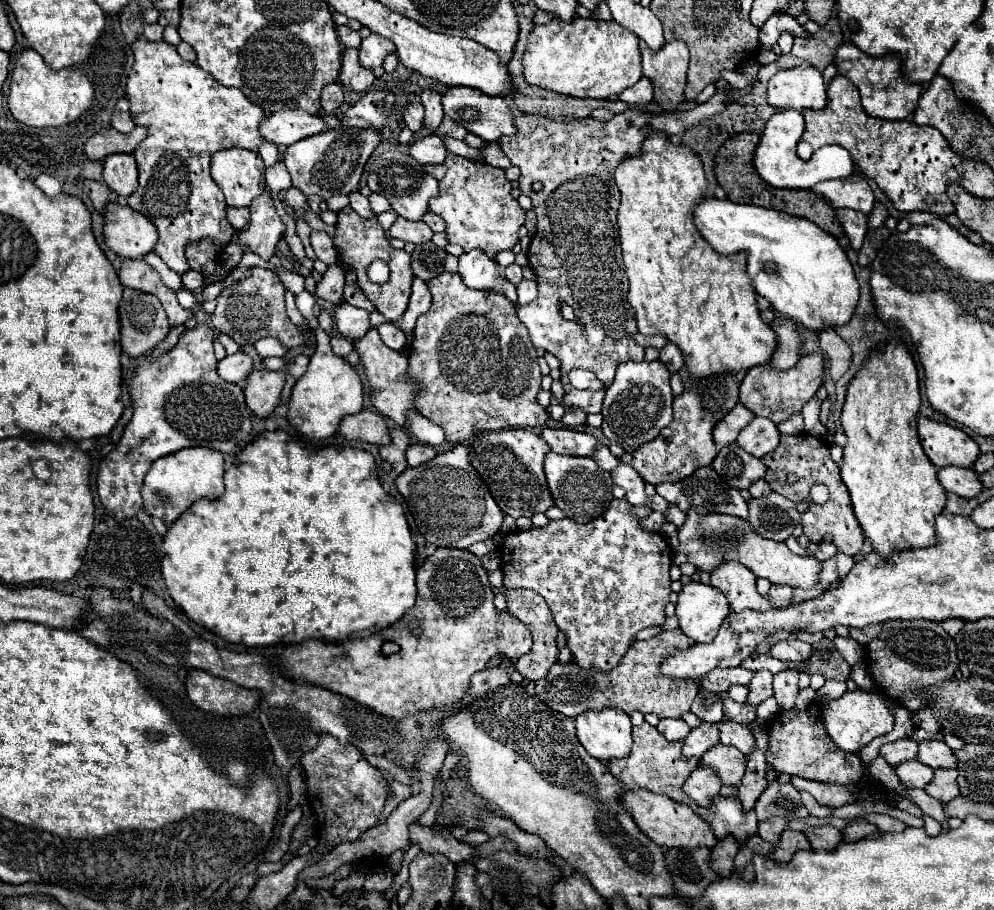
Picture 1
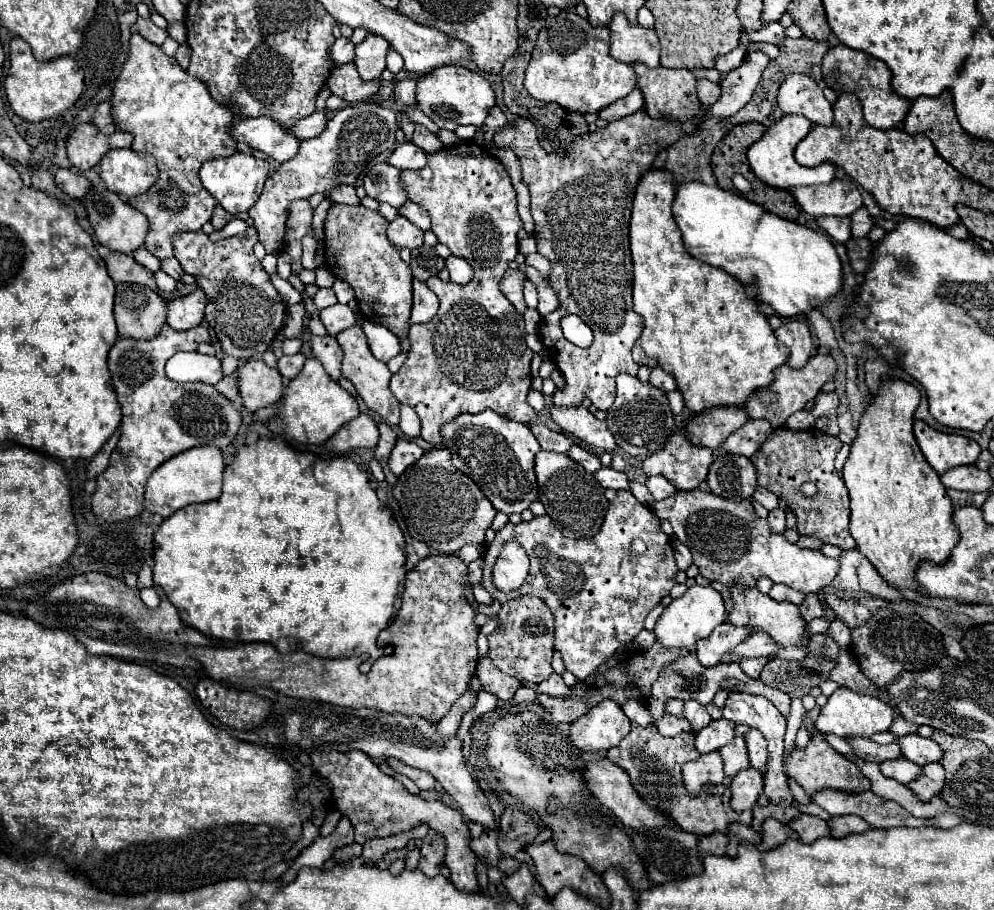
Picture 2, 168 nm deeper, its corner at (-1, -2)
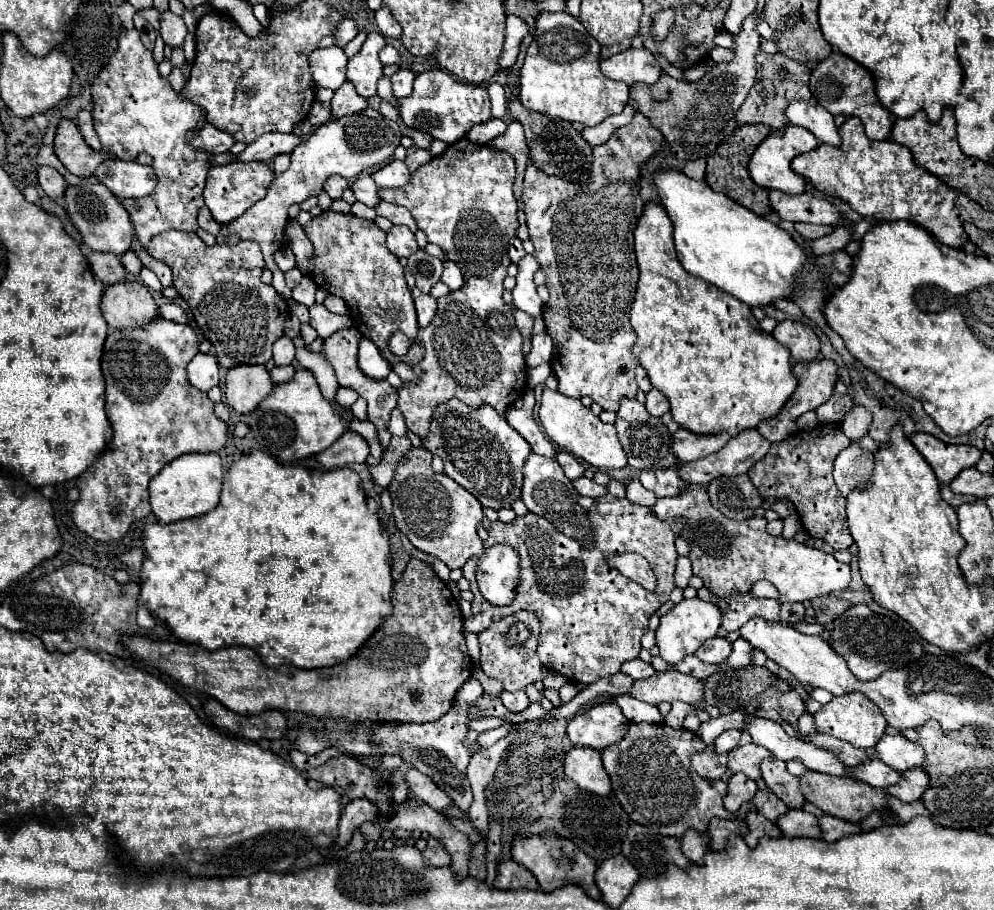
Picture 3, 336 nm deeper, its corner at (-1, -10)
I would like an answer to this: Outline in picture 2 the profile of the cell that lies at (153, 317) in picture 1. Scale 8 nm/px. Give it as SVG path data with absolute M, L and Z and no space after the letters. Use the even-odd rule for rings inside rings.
M117 285L115 319L119 337L125 339L155 339L165 325L165 301L141 285Z

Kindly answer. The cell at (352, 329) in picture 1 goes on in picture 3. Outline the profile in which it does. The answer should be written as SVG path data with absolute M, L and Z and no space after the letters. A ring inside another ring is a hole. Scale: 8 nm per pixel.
M319 303L309 307L309 317L311 317L309 323L315 327L315 331L319 333L321 339L333 335L341 327L351 327L349 315L335 315L335 313L327 311L325 305L319 305Z

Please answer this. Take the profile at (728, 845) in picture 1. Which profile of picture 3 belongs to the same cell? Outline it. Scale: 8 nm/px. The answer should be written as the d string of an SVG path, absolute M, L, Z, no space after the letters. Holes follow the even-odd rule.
M689 829L681 837L681 851L687 855L687 859L692 863L701 865L703 863L703 855L709 851L709 837L705 833Z

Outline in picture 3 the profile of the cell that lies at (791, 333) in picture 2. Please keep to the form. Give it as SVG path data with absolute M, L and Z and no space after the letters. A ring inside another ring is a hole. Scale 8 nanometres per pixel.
M783 321L773 329L773 337L777 343L791 351L793 361L813 361L819 353L819 337L809 325L799 321Z

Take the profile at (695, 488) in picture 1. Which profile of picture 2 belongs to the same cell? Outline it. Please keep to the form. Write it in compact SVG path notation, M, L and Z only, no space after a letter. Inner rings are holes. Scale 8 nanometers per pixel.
M661 475L649 477L649 479L647 479L647 489L651 491L651 495L653 495L657 501L659 501L659 499L667 499L667 497L671 497L671 495L677 493L677 489L675 489L665 477L661 477Z

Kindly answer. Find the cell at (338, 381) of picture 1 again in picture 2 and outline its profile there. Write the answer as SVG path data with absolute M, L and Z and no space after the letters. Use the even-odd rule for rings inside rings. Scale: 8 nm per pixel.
M311 357L307 359L303 371L291 379L289 387L285 389L285 401L279 413L269 419L269 429L271 431L283 431L287 437L293 437L295 441L303 443L303 429L305 429L305 439L311 445L321 445L325 443L341 425L347 421L355 419L359 415L359 405L353 395L349 395L343 387L339 387L337 381L333 381L327 371L323 369L321 361Z

